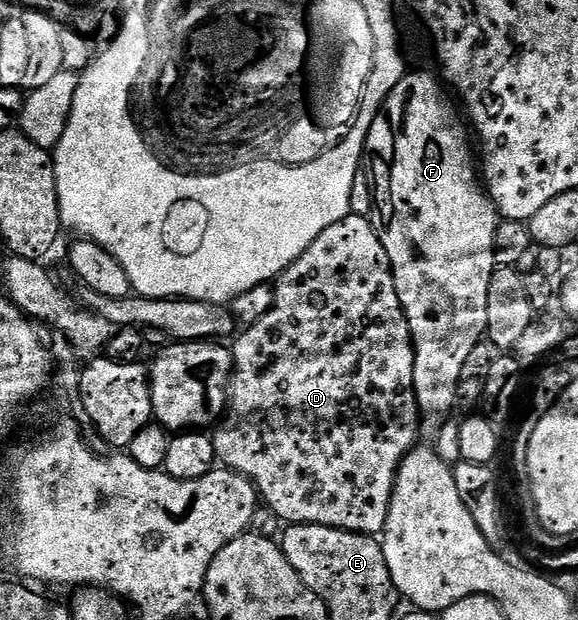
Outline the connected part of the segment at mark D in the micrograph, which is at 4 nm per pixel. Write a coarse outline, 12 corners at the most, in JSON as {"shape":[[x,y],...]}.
{"shape":[[370,218],[234,340],[215,458],[284,524],[382,536],[420,438]]}

